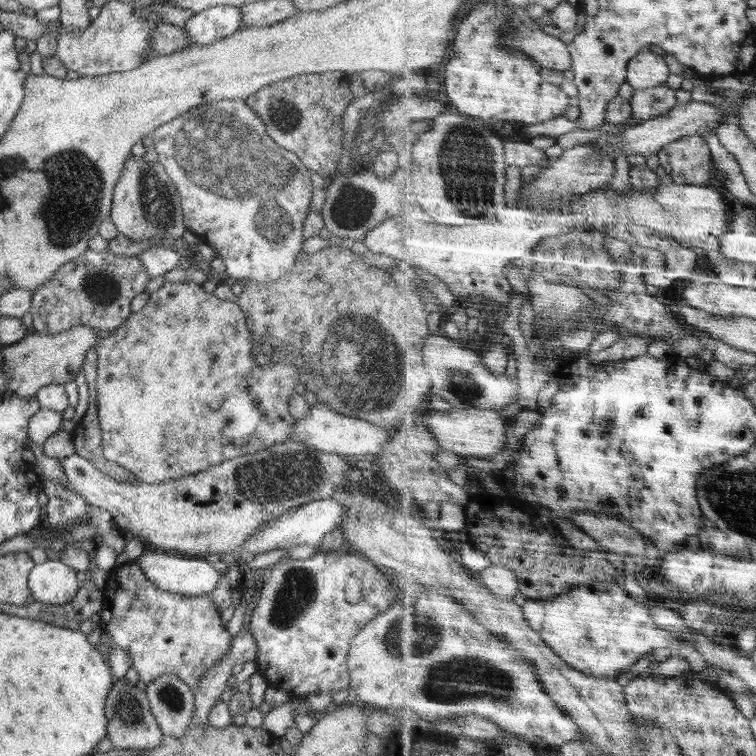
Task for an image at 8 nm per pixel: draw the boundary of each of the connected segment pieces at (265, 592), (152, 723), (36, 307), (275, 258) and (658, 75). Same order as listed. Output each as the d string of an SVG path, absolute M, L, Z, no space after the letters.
M318 550L308 559L286 556L275 566L262 571L263 586L252 611L250 631L256 639L257 672L270 682L268 687L289 692L292 697L327 694L348 689L351 680L347 656L351 640L376 615L395 601L402 586L391 573L350 550Z
M116 679L108 694L105 712L108 718L107 738L114 744L115 748L149 750L161 746L163 731L151 712L146 691L132 685L126 679Z
M89 249L74 261L64 264L50 282L38 286L38 290L31 295L29 312L34 321L32 330L39 336L64 333L78 326L89 327L98 332L116 331L133 312L130 303L146 290L151 277L138 257L115 256L109 250L94 252Z
M224 99L202 104L151 133L158 161L173 180L181 199L184 225L213 245L226 265L224 276L231 282L272 282L284 277L302 251L303 225L312 210L311 173L297 154L278 146L266 131L266 123L245 99Z
M644 48L636 55L628 69L628 83L636 90L666 85L668 76L670 76L668 62L650 48Z

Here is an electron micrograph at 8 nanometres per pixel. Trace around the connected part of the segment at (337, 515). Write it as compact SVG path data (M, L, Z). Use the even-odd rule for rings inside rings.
M326 498L304 504L298 508L292 508L288 512L284 512L282 516L270 524L264 524L256 534L252 534L244 546L240 546L239 552L244 560L255 556L256 552L266 552L269 550L280 549L288 550L298 545L310 545L312 547L319 546L327 532L331 532L333 528L340 528L342 520L346 518L346 507L340 501Z

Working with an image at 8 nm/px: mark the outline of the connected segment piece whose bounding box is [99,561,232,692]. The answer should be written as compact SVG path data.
M135 561L116 565L107 571L104 583L103 608L99 612L101 626L118 648L122 648L132 658L132 667L145 684L152 683L157 677L172 674L188 684L193 692L199 684L201 674L228 655L232 636L220 622L220 613L210 595L181 595L166 592L156 587Z

